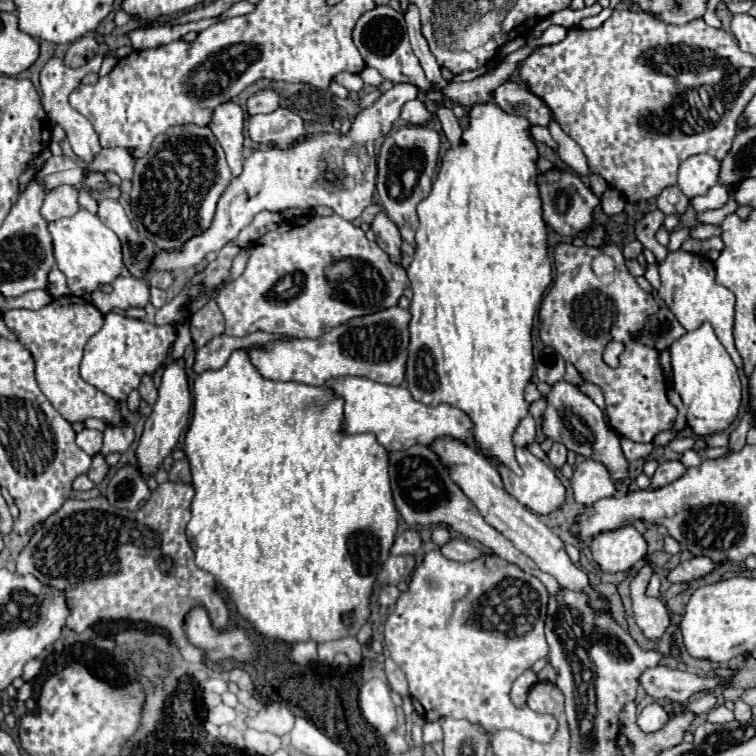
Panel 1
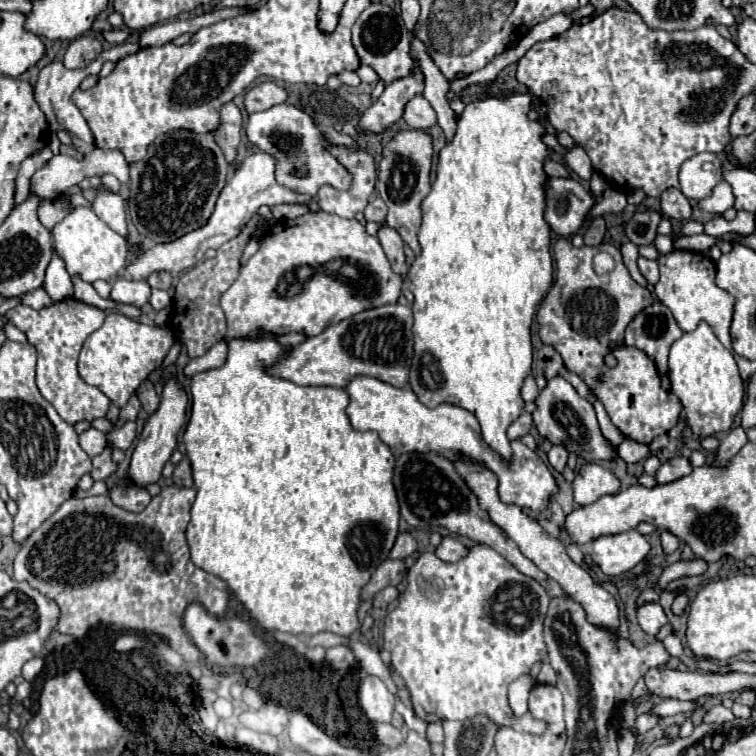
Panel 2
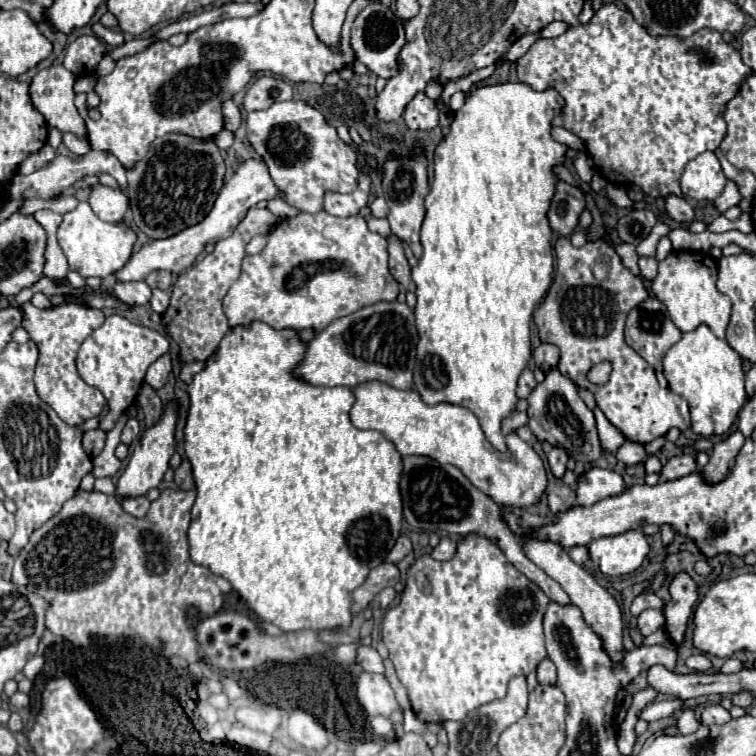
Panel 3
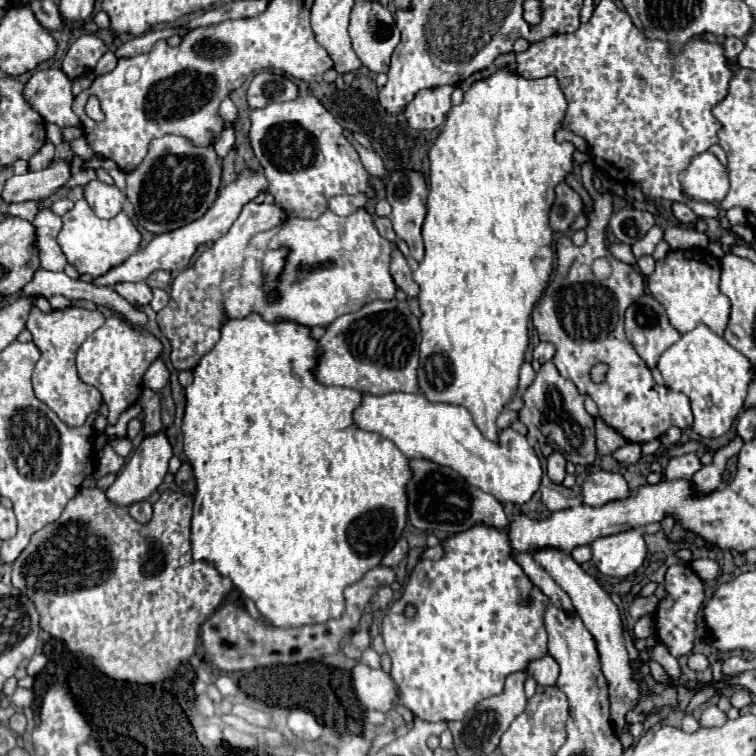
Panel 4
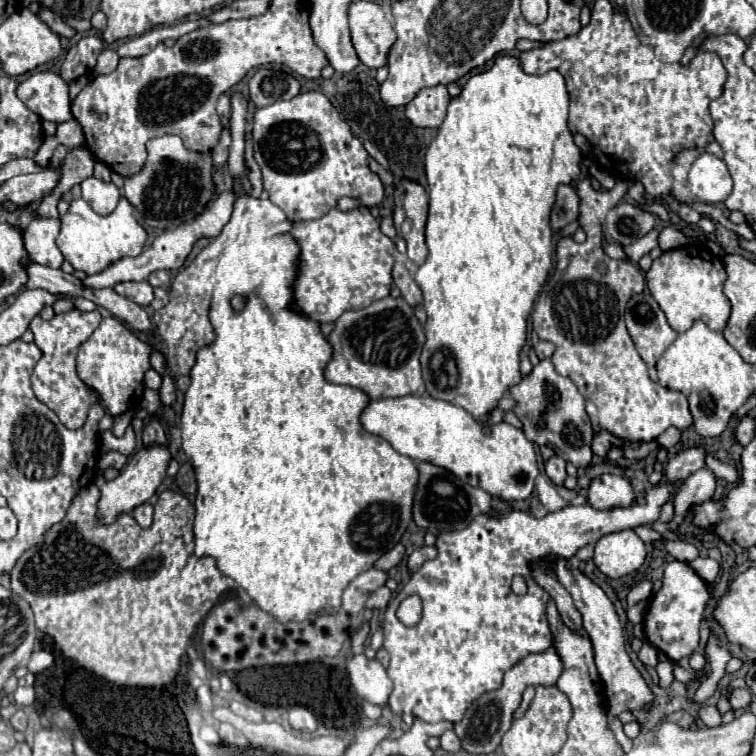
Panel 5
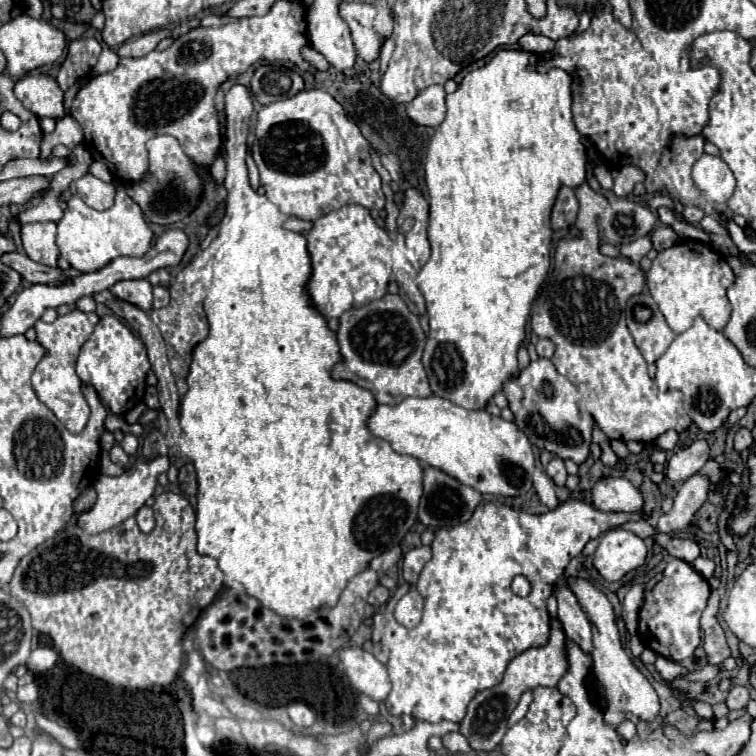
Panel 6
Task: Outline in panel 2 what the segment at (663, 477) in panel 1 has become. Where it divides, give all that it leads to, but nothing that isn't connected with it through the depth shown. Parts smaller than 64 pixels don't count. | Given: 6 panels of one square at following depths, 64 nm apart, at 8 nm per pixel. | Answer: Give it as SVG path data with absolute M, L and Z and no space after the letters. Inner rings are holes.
M676 456L672 460L666 460L658 472L656 472L656 484L668 484L668 482L674 482L686 474L692 472L692 466L688 462L688 458L684 456Z

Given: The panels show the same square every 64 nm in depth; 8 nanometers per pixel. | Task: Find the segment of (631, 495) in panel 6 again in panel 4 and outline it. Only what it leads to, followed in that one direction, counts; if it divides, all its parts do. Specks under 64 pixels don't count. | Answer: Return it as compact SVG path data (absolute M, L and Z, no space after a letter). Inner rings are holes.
M598 470L588 474L588 478L582 484L582 498L588 506L602 506L612 500L628 498L630 490L622 474Z

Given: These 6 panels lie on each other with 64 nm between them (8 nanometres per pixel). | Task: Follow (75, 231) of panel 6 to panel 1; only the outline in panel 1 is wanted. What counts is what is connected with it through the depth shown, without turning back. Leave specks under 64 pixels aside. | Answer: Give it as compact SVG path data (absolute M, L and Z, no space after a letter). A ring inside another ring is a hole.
M80 210L70 218L60 218L48 224L48 230L54 240L54 258L60 272L68 280L68 290L74 296L84 296L86 292L100 290L106 284L112 284L122 270L122 244L118 236L102 224L102 220L88 210Z

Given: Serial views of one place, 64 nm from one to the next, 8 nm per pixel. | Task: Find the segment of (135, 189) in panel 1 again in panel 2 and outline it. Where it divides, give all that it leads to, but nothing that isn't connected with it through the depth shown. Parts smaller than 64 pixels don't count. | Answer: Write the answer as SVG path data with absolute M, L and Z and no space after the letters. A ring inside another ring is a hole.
M166 132L150 144L144 160L130 166L130 218L138 232L156 244L178 240L208 222L226 176L228 162L210 132Z

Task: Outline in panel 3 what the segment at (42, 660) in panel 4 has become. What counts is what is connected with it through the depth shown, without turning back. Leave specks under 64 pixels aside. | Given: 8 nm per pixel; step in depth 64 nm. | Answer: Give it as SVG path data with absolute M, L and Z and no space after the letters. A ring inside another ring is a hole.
M34 656L26 666L24 666L24 676L34 680L34 678L42 671L42 666L44 666L44 658L42 656Z

